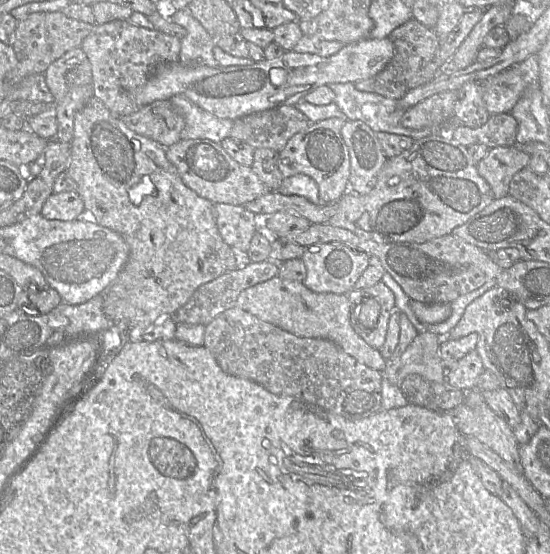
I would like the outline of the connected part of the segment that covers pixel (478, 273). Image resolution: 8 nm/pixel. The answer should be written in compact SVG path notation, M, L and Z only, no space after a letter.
M315 223L303 232L290 234L279 240L304 247L321 243L341 243L369 256L375 256L411 300L425 304L451 304L486 282L496 280L503 271L489 253L452 233L424 243L383 243L362 239L350 230L329 223Z

